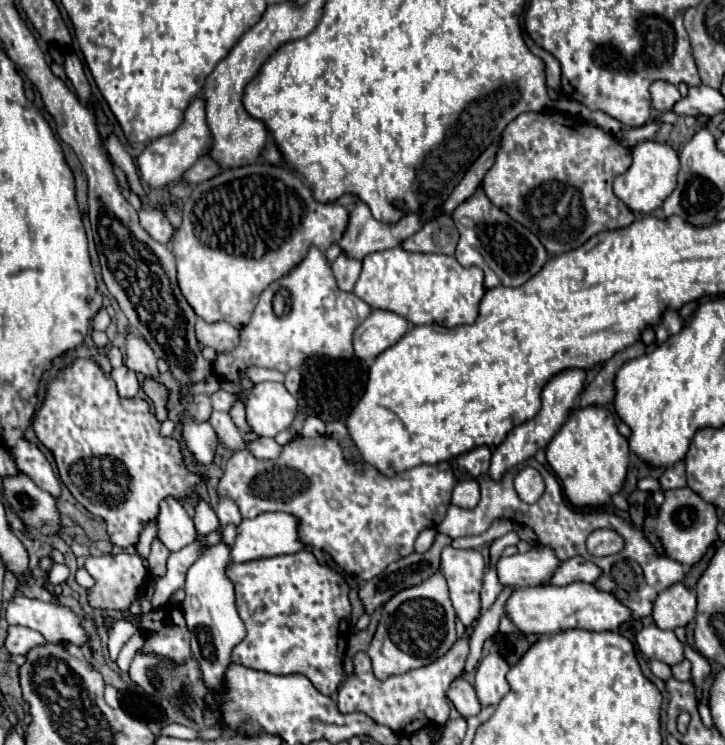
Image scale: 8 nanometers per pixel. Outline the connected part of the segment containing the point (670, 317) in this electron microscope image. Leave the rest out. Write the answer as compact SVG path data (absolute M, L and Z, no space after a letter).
M666 311L664 313L664 319L662 323L658 325L656 329L656 343L662 345L668 337L672 335L678 335L682 331L682 321L680 321L680 315L676 311Z

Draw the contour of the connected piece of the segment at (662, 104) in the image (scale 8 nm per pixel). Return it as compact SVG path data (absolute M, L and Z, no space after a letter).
M652 83L650 95L652 95L652 107L660 113L672 111L672 107L682 99L678 87L670 83Z

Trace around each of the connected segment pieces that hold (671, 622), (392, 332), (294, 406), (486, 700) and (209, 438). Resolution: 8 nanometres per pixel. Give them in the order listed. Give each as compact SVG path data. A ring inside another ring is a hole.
M674 583L662 591L654 603L654 623L660 629L686 627L696 613L696 595L684 587L684 583Z
M374 309L354 331L354 351L360 359L376 359L408 331L408 321L392 311Z
M258 383L246 401L246 419L254 433L262 437L276 437L288 429L298 413L298 401L282 383Z
M490 653L478 663L474 687L482 705L498 705L500 699L510 691L506 681L508 671L510 665L500 653Z
M186 413L184 419L180 421L182 425L182 437L186 439L186 447L190 453L194 453L196 461L208 465L214 459L214 451L218 447L218 439L216 433L212 431L210 423L202 423L196 425L190 421L190 415Z

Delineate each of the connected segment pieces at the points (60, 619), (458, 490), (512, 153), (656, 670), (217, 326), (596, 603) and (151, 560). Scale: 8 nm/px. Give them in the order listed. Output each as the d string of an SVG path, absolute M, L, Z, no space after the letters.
M22 593L14 595L6 607L6 621L10 625L30 627L44 635L52 643L76 643L84 645L86 635L78 617L56 603L44 603L30 599Z
M464 479L454 487L452 505L462 509L474 509L480 501L480 485L474 479Z
M528 111L520 113L504 129L500 151L496 153L496 161L482 181L482 189L496 207L502 207L508 215L512 215L512 219L538 235L548 253L558 255L580 247L600 231L628 227L634 221L634 213L612 191L614 179L626 173L630 165L630 149L622 147L614 135L604 133L600 127L574 123L572 117L560 113Z
M652 661L651 662L651 671L652 673L659 677L660 679L666 681L672 677L671 667L666 665L661 661Z
M204 319L196 321L198 343L212 347L214 351L230 351L232 347L236 347L238 333L240 331L226 321L216 321L216 323L206 323Z
M570 583L566 587L542 585L542 587L518 589L506 603L506 615L514 621L514 625L522 633L536 633L536 635L562 633L570 629L614 631L630 619L630 611L618 599L612 599L612 595L596 591L596 587L588 583Z
M154 539L152 551L148 555L148 571L150 571L150 575L158 575L158 577L164 577L166 575L168 555L170 555L170 551L158 539Z

